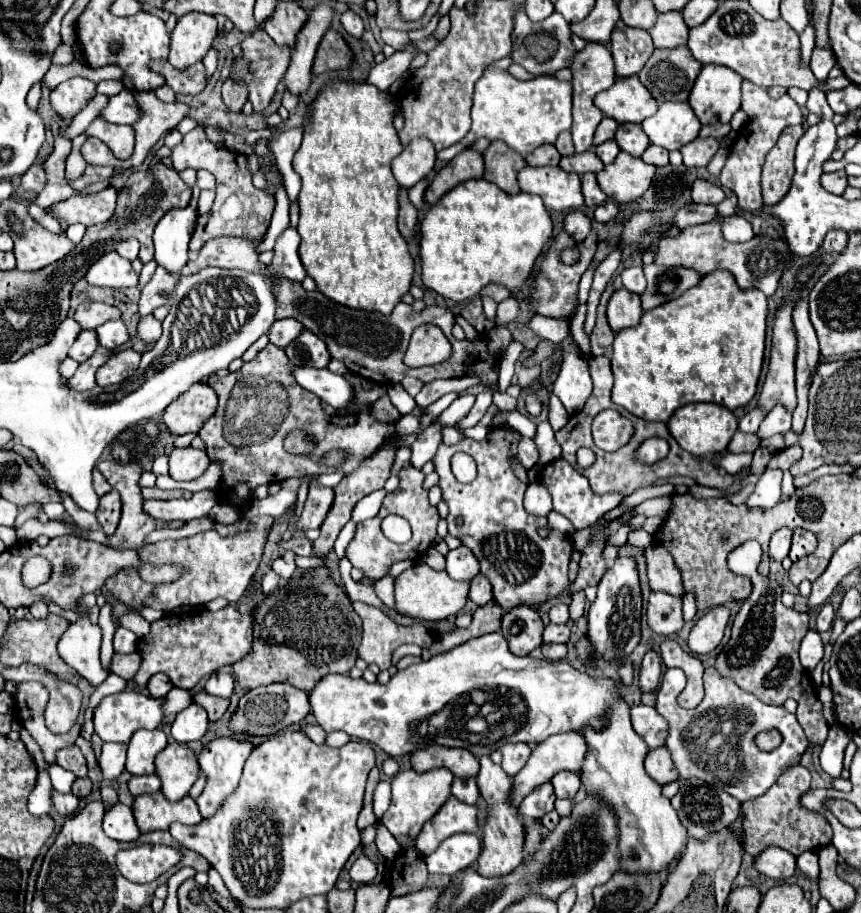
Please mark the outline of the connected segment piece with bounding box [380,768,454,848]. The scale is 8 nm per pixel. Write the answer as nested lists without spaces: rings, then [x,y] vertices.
[[[436,768],[432,772],[418,774],[416,770],[398,772],[392,780],[392,802],[386,814],[380,818],[380,822],[392,832],[392,836],[398,840],[402,848],[414,846],[416,838],[422,830],[422,826],[440,810],[440,806],[450,798],[450,786],[452,786],[452,772],[444,768]]]

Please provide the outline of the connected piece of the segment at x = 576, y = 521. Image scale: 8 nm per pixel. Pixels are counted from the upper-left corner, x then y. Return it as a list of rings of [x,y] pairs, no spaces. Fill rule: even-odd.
[[[558,458],[556,462],[548,464],[542,470],[542,480],[540,482],[550,490],[552,498],[554,498],[554,510],[564,514],[576,526],[576,530],[592,526],[598,518],[602,518],[606,512],[620,506],[622,500],[624,500],[624,496],[616,494],[616,492],[614,494],[596,494],[596,492],[592,492],[592,488],[588,486],[588,480],[582,474],[578,474],[570,466],[570,462],[566,462],[564,458]]]

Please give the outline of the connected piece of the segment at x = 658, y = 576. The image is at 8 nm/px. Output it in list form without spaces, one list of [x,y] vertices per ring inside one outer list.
[[[658,544],[648,546],[646,564],[648,564],[648,580],[652,590],[662,590],[680,598],[684,596],[680,570],[674,566],[674,558],[664,546],[658,546]]]

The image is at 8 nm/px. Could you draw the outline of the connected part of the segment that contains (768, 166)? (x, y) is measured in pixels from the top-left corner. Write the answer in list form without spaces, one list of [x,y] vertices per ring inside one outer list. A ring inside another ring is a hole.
[[[790,126],[780,136],[778,146],[768,152],[762,170],[762,196],[766,206],[778,204],[790,190],[794,174],[794,152],[804,132],[804,126]]]

